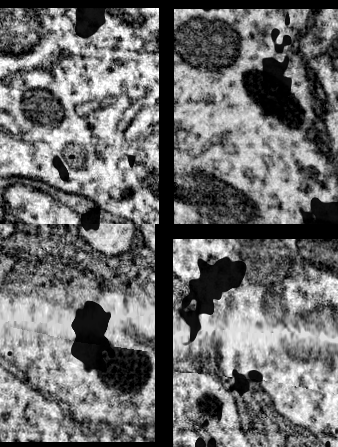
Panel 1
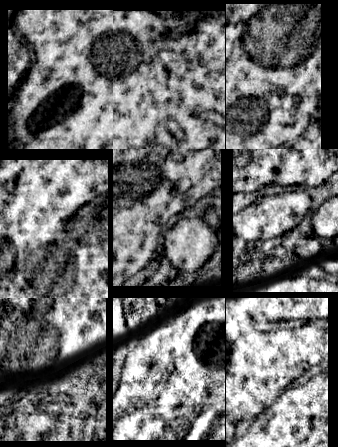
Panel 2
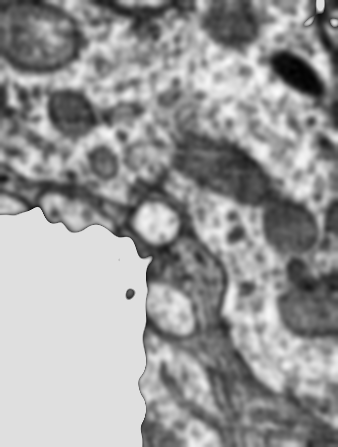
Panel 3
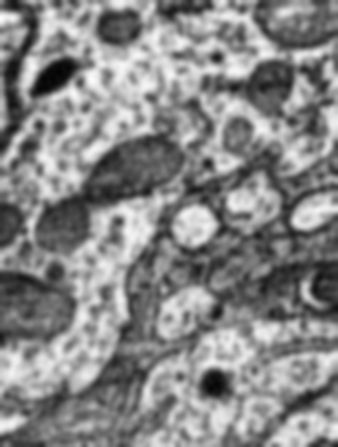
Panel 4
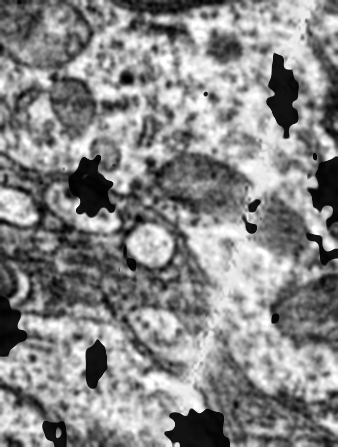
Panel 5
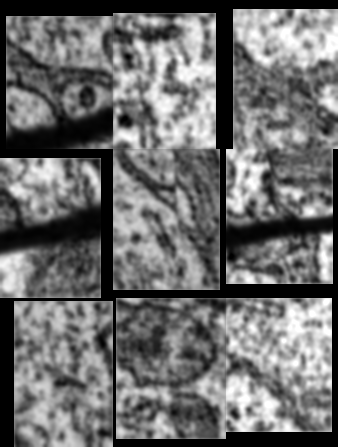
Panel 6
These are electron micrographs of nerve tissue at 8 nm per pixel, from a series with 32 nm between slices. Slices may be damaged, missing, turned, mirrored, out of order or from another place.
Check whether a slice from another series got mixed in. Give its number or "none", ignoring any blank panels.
none

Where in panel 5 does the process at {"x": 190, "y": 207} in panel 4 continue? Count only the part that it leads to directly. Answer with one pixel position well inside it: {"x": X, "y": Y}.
{"x": 151, "y": 245}

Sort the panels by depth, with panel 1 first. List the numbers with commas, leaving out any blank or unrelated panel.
1, 2, 3, 4, 5, 6

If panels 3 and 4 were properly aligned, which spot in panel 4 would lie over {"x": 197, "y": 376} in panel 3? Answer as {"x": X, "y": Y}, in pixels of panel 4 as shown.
{"x": 153, "y": 379}

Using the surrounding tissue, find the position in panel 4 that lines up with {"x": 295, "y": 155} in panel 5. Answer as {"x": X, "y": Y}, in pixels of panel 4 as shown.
{"x": 51, "y": 151}

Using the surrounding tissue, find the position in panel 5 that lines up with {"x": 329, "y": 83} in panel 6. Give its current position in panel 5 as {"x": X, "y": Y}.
{"x": 331, "y": 407}

